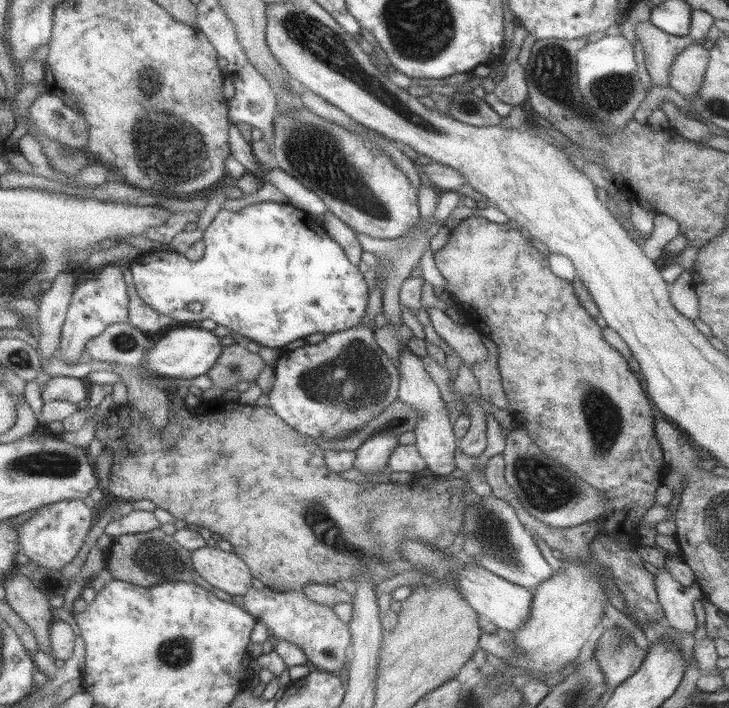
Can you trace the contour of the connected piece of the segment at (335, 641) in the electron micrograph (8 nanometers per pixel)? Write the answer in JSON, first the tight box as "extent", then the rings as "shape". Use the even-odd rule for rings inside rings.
{"extent":[238,586,353,674],"shape":[[[267,586],[262,590],[250,587],[238,602],[258,620],[250,633],[254,644],[262,644],[271,636],[287,640],[304,652],[308,662],[328,673],[337,674],[344,668],[346,661],[350,661],[350,646],[353,642],[351,629],[330,605],[318,604],[302,591],[276,592]]]}

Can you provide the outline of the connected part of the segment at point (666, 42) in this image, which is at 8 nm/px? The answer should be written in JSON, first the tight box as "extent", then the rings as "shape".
{"extent":[636,21,698,86],"shape":[[[650,21],[636,26],[636,38],[642,43],[645,67],[654,86],[669,86],[671,68],[680,52],[698,43],[690,36],[673,36],[654,27]]]}

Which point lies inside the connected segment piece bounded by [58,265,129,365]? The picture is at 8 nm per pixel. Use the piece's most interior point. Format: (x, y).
(96, 303)

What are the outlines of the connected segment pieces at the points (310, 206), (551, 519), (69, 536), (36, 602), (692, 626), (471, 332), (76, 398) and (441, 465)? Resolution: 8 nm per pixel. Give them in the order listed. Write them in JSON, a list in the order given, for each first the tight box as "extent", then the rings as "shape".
[{"extent":[266,164,329,217],"shape":[[[274,164],[274,168],[268,172],[266,180],[270,180],[272,185],[288,196],[290,205],[306,211],[309,217],[323,215],[329,211],[316,192],[304,187],[304,184],[286,174],[277,164]]]},{"extent":[502,426,607,528],"shape":[[[514,426],[513,430],[508,431],[506,438],[506,447],[502,454],[505,479],[530,515],[548,526],[558,528],[570,528],[584,522],[600,520],[600,515],[606,511],[607,502],[601,490],[544,454],[524,427]]]},{"extent":[19,499,94,569],"shape":[[[66,499],[48,504],[36,510],[36,514],[19,526],[20,552],[30,558],[29,562],[38,566],[58,569],[64,568],[78,554],[84,544],[86,534],[94,524],[94,509],[86,506],[82,499]]]},{"extent":[4,571,54,656],"shape":[[[16,571],[4,582],[5,600],[35,632],[39,650],[53,656],[50,627],[54,621],[49,598],[26,576]]]},{"extent":[655,566,704,634],"shape":[[[664,566],[655,576],[655,587],[659,603],[665,612],[665,621],[676,630],[694,634],[698,626],[694,602],[704,597],[699,585],[693,583],[687,588],[682,586]]]},{"extent":[427,308,489,378],"shape":[[[427,308],[430,322],[438,336],[452,348],[452,354],[446,356],[448,372],[454,378],[462,364],[472,367],[477,362],[484,362],[489,355],[483,344],[482,334],[472,325],[458,325],[439,308]]]},{"extent":[41,376,90,404],"shape":[[[68,376],[52,377],[41,392],[44,403],[50,401],[67,401],[78,404],[89,397],[90,384],[86,380]]]},{"extent":[398,346,459,476],"shape":[[[410,346],[402,347],[398,358],[399,371],[399,396],[398,399],[418,410],[418,424],[414,428],[416,436],[415,446],[419,454],[430,468],[438,476],[449,475],[457,466],[454,464],[454,455],[459,451],[459,441],[454,435],[454,428],[450,424],[450,413],[446,403],[440,397],[438,385],[430,379],[424,368],[423,358],[413,353]]]}]

